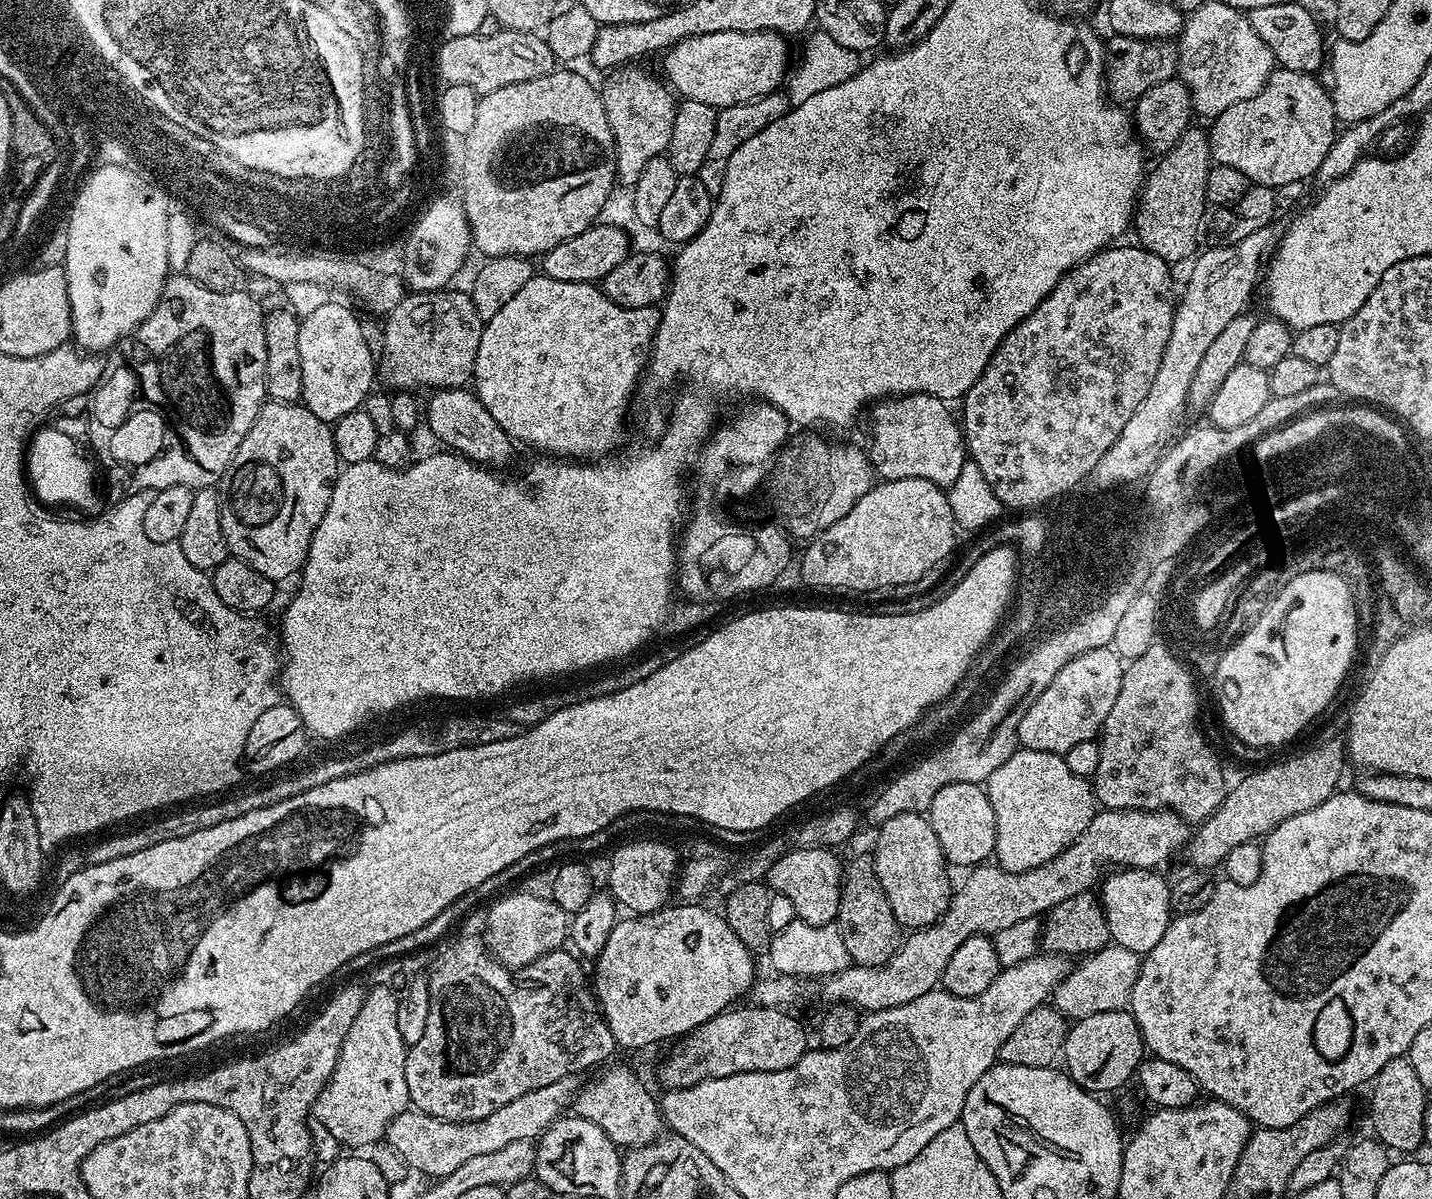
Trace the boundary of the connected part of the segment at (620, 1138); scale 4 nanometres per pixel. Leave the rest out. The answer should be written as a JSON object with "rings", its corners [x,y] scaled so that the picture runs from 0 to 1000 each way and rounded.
{"rings":[[[424,891],[416,896],[420,897],[415,898],[403,911],[402,930],[409,932],[409,936],[415,936],[415,939],[420,939],[420,942],[423,942],[434,958],[441,959],[457,952],[465,941],[459,915],[453,912],[452,906],[440,892]]]}

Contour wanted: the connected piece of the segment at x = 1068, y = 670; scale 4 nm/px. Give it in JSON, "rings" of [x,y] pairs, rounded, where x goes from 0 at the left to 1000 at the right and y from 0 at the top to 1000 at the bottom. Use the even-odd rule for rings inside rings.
{"rings":[[[776,540],[758,542],[755,547],[746,550],[744,555],[739,559],[736,569],[733,569],[733,572],[730,572],[730,575],[728,575],[728,579],[725,579],[725,582],[721,584],[721,588],[712,598],[712,601],[709,604],[712,623],[742,629],[753,622],[753,619],[758,619],[768,613],[772,602],[772,595],[775,595],[778,585],[781,585],[785,559],[786,555]]]}

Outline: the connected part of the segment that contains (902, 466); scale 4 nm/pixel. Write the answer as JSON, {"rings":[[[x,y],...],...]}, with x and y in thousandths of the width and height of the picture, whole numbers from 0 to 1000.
{"rings":[[[637,327],[635,330],[624,330],[614,334],[608,341],[608,383],[611,396],[615,401],[644,399],[658,408],[665,405],[669,395],[672,395],[675,374],[671,354],[662,340],[664,339],[660,334],[646,327]]]}

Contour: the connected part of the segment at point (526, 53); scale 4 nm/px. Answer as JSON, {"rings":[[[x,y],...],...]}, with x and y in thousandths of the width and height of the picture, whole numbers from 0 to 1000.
{"rings":[[[350,25],[345,28],[314,29],[304,43],[304,57],[311,71],[328,72],[333,81],[351,75],[351,72],[359,72],[362,68],[370,68],[370,65],[380,63],[389,56],[390,51],[379,29],[374,27],[356,27]]]}

